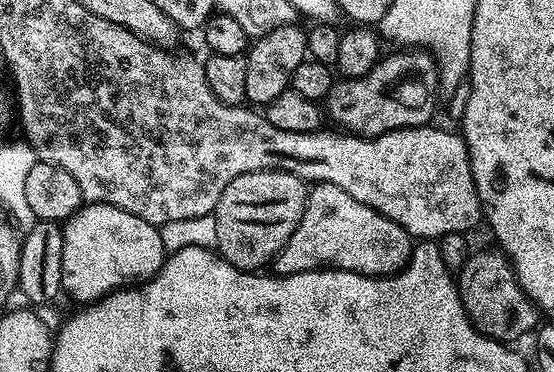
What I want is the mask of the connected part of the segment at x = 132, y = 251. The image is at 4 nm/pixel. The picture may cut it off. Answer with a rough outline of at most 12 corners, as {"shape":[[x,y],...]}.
{"shape":[[86,203],[61,224],[62,291],[78,305],[145,283],[162,232]]}

